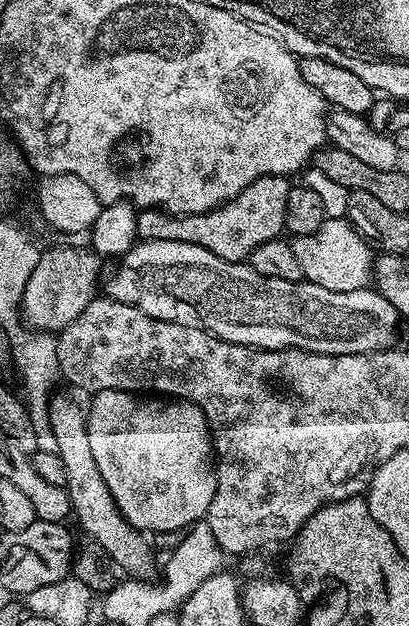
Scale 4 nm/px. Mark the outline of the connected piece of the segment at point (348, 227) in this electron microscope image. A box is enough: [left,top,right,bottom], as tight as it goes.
[290,219,374,291]

